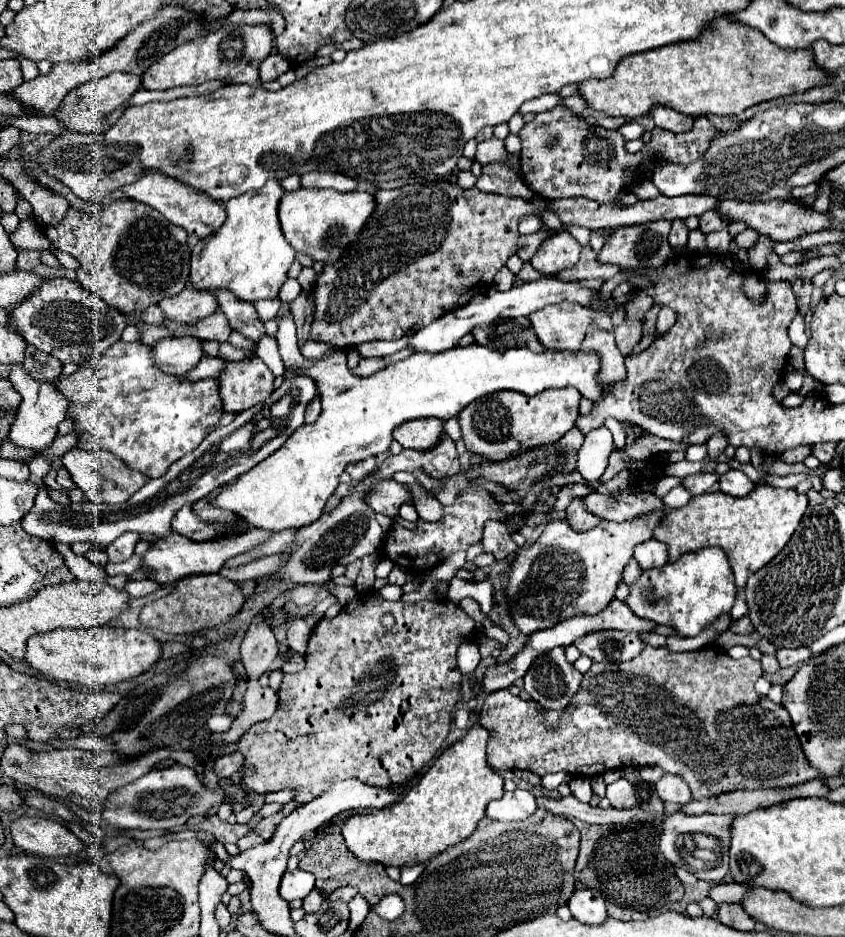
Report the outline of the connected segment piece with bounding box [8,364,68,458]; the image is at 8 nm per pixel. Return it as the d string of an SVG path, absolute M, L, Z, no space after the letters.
M14 364L10 380L12 380L14 388L20 392L22 404L18 408L18 414L16 414L16 422L12 424L12 428L8 432L8 442L12 442L16 448L32 450L34 452L32 458L38 458L54 442L58 424L64 420L64 414L66 414L66 408L68 408L68 400L64 396L60 396L54 382L36 382L34 378L30 378L24 372L22 364Z

